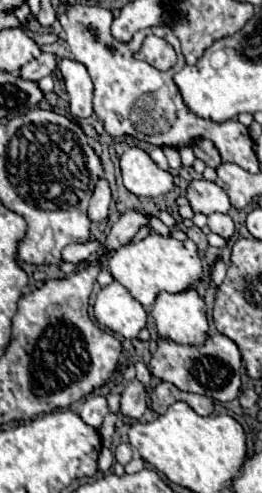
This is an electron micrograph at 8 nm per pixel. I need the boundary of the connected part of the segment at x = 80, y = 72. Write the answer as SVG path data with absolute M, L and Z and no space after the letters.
M69 59L59 61L59 69L67 85L71 115L91 117L93 115L93 83L87 69L81 63L69 61Z

